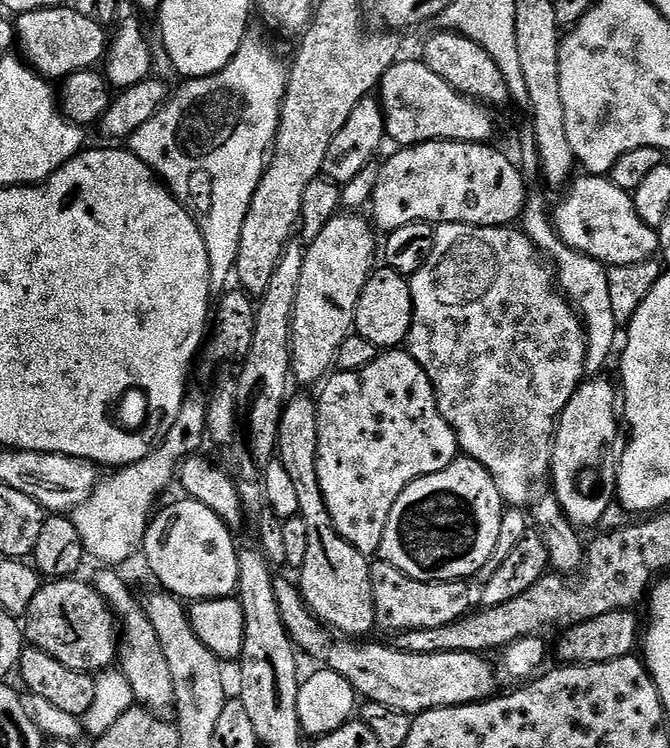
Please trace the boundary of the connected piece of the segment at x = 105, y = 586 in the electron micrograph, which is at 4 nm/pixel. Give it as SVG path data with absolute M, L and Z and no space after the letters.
M100 570L94 579L96 593L103 598L116 615L122 635L118 640L118 664L125 678L136 695L136 704L149 710L171 709L176 703L174 694L174 678L170 678L170 662L162 650L162 642L158 642L158 634L154 626L150 626L150 618L144 612L143 603L128 589L128 584L116 570Z

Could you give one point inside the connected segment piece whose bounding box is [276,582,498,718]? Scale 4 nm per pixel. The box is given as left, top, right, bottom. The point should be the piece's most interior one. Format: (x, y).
(413, 682)

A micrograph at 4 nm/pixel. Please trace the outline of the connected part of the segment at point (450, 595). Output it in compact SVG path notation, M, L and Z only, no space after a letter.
M377 559L372 564L372 593L377 625L391 634L399 634L454 624L473 611L474 592L472 596L470 585L468 580L440 580L436 584L418 582L418 578L410 578L384 559Z

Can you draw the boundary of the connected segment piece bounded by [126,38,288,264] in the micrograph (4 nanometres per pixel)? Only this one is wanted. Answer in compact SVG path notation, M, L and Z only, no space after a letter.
M248 38L224 69L212 76L185 79L181 84L171 100L129 137L126 144L139 160L152 167L157 177L168 181L189 176L196 180L188 196L196 203L195 211L199 213L198 223L204 233L208 257L219 264L235 264L240 249L242 222L246 222L254 190L258 190L270 149L276 142L284 91L288 89L288 72L262 41Z

